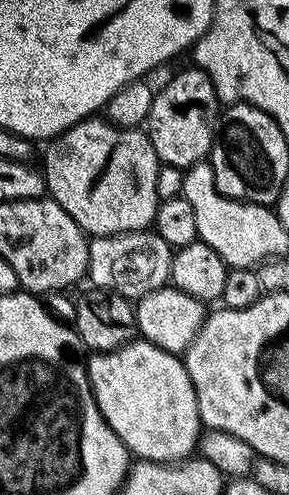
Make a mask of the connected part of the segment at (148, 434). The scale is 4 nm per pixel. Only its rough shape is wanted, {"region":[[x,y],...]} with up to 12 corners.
{"region":[[134,341],[88,356],[130,456],[180,463],[203,434],[184,362]]}

